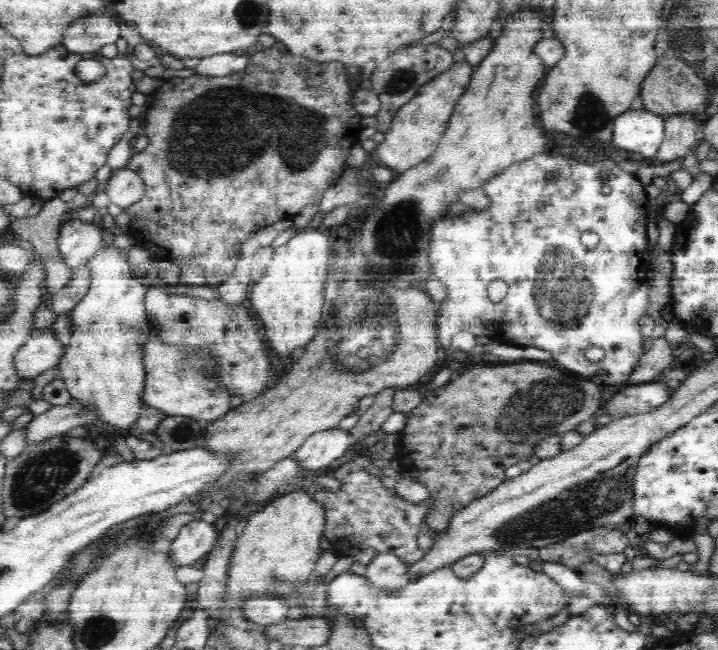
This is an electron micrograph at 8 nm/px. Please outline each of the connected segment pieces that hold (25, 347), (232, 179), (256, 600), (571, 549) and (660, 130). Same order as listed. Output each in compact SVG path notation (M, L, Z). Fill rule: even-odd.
M51 327L35 329L34 332L24 341L24 344L13 355L14 373L20 379L34 379L49 368L58 366L63 354L65 353L64 344L58 342L55 337L55 330Z
M276 42L272 48L266 48L262 52L262 64L250 62L248 70L234 72L234 74L228 74L222 78L196 74L190 78L163 79L160 88L154 92L152 106L146 114L144 127L141 129L142 132L146 132L149 143L142 152L134 152L132 158L129 159L129 167L143 178L146 185L142 198L122 210L129 216L130 236L136 240L137 246L155 253L155 257L167 256L180 265L186 265L189 262L192 265L202 266L206 277L205 284L214 288L231 277L235 270L240 248L248 237L252 237L261 229L276 225L278 222L298 214L306 204L316 202L318 206L320 205L320 198L324 196L324 190L334 186L342 176L346 169L348 150L360 140L359 132L364 129L361 124L362 116L354 110L352 105L352 98L355 93L352 92L351 83L354 80L348 80L350 76L344 74L346 68L340 62L330 61L328 64L312 64L304 58L284 54L284 50L286 48L280 42Z
M248 596L242 604L242 615L254 624L266 627L288 620L290 603L269 596Z
M600 528L581 531L559 543L543 546L538 552L545 563L552 562L576 570L584 563L593 562L594 554L623 553L628 545L626 534L618 529Z
M624 111L613 126L616 149L641 154L644 159L657 156L664 142L665 118L652 111Z

